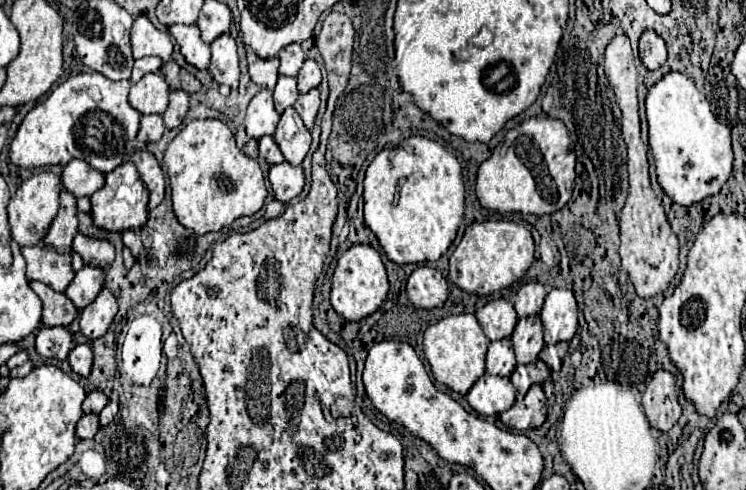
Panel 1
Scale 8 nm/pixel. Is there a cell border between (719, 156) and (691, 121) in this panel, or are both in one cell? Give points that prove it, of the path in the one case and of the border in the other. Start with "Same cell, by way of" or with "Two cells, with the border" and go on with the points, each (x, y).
Same cell, by way of (708, 139)

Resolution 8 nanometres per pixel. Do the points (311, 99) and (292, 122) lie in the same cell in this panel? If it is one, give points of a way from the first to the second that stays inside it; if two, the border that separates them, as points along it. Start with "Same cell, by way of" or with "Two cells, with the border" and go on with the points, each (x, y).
Two cells, with the border (293, 107), (295, 108), (295, 110), (297, 110), (299, 116), (301, 116), (302, 121), (305, 123), (305, 126), (310, 130)

